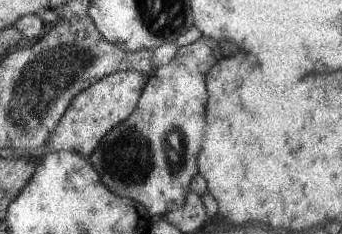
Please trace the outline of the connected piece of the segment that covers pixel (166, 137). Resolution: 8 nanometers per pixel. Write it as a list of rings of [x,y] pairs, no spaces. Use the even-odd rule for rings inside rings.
[[[200,36],[196,41],[178,48],[176,55],[160,67],[152,70],[140,91],[132,113],[112,127],[90,153],[87,160],[99,175],[104,187],[116,195],[124,195],[148,211],[150,217],[162,217],[165,212],[178,209],[189,192],[188,185],[196,175],[196,153],[200,149],[204,131],[204,107],[207,93],[204,75],[223,55],[219,42]]]

